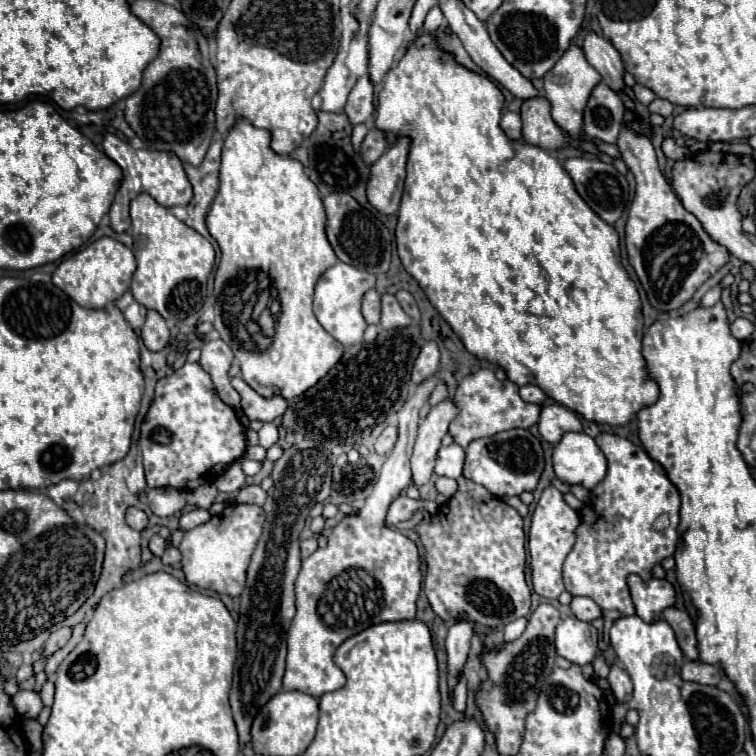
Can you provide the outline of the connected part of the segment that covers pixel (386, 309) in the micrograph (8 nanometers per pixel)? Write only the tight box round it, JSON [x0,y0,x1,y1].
[381,295,411,329]

